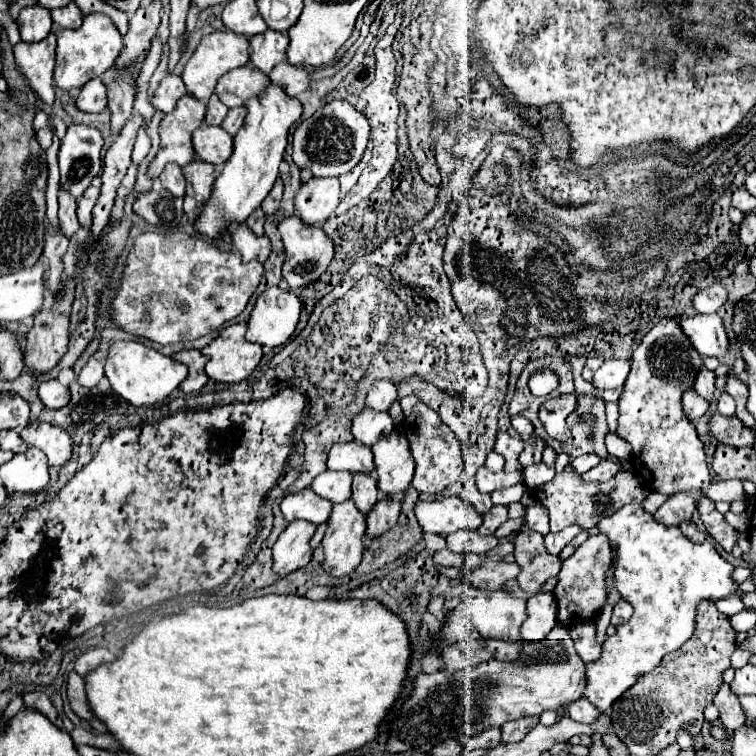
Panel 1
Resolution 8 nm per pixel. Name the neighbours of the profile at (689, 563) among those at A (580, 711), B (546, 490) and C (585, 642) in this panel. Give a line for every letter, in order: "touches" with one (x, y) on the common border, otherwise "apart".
A: touches (593, 704)
B: touches (618, 510)
C: touches (598, 658)

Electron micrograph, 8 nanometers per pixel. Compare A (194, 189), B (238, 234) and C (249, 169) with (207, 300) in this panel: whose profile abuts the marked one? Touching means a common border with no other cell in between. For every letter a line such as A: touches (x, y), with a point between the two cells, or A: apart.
A: apart
B: touches (247, 260)
C: touches (205, 238)

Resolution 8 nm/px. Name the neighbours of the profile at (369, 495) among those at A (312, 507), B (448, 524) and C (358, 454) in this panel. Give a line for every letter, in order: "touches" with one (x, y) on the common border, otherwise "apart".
A: apart
B: apart
C: touches (364, 474)

